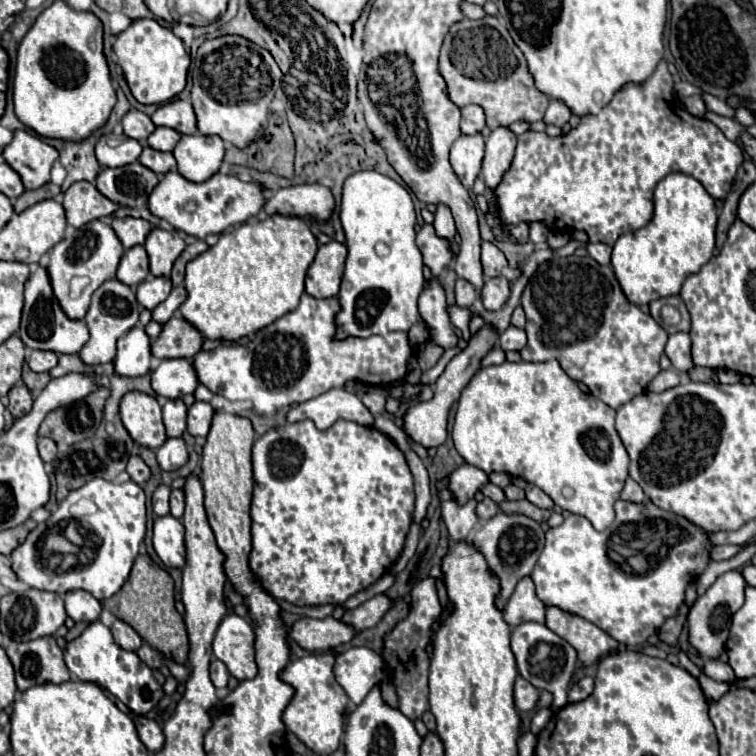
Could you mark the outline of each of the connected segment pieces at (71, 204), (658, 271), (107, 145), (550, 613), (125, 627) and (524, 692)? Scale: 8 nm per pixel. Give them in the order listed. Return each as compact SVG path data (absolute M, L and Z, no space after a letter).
M78 181L64 191L64 211L66 211L66 221L72 227L86 225L88 221L94 219L104 219L110 213L118 209L116 203L108 201L92 183L88 181Z
M670 173L668 177L664 177L654 191L654 217L650 219L650 223L636 231L620 235L612 249L612 269L626 299L634 305L648 305L654 299L678 295L684 279L698 273L700 267L712 257L716 219L716 201L694 177L684 173Z
M102 135L96 145L96 157L100 165L106 167L122 167L134 163L142 153L142 145L136 139L126 135Z
M554 605L546 607L546 625L580 653L580 665L592 665L618 649L618 643L594 623Z
M120 619L114 621L114 625L110 627L110 631L112 631L116 643L118 643L122 649L126 649L126 651L136 651L136 649L142 645L140 635L138 635L128 623L124 623L124 621L120 621Z
M516 677L514 683L514 705L518 711L532 711L538 701L538 689L524 681L524 677Z

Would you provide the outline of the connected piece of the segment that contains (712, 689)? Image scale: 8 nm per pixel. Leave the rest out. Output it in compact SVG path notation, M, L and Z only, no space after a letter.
M700 679L700 685L704 689L704 695L708 697L708 701L718 701L724 693L728 693L728 683L718 683L718 681L704 681Z

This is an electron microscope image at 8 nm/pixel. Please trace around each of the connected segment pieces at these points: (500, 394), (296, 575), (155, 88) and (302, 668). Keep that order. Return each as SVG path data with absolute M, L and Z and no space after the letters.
M556 359L544 363L506 361L494 367L482 367L460 395L452 437L466 463L486 473L500 471L510 477L522 477L548 493L560 509L586 517L596 531L604 531L614 521L614 503L620 499L630 463L628 453L614 429L614 409L604 405L604 401L592 393L584 393L578 383L564 373Z
M304 419L298 423L286 423L282 427L274 427L260 435L254 441L252 449L252 465L254 465L254 495L252 495L252 551L248 555L248 565L262 589L274 597L276 601L288 601L294 605L326 605L334 603L340 605L348 597L356 595L358 591L364 591L372 583L376 583L398 559L404 539L408 535L408 529L412 525L412 513L414 513L414 481L412 473L408 469L408 463L404 459L404 453L394 445L394 441L380 433L374 427L364 427L354 421L336 421L330 429L320 431L314 427L312 421Z
M154 19L132 21L126 31L116 35L116 43L112 49L118 57L118 65L124 71L126 83L138 103L146 105L166 103L186 87L190 51L184 47L182 39L178 39L170 29L162 27L158 21Z
M310 653L306 657L290 661L280 673L280 679L294 689L294 697L286 705L282 721L286 729L290 729L316 755L334 753L344 733L344 715L348 697L344 689L336 683L332 667L334 667L334 655Z

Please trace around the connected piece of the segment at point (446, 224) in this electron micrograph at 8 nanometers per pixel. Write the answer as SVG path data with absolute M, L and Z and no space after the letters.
M438 205L436 209L436 219L434 219L434 229L436 229L436 235L446 239L450 243L450 251L452 255L456 257L460 247L458 243L454 241L454 235L456 235L456 225L454 225L454 219L452 219L452 213L446 205Z

